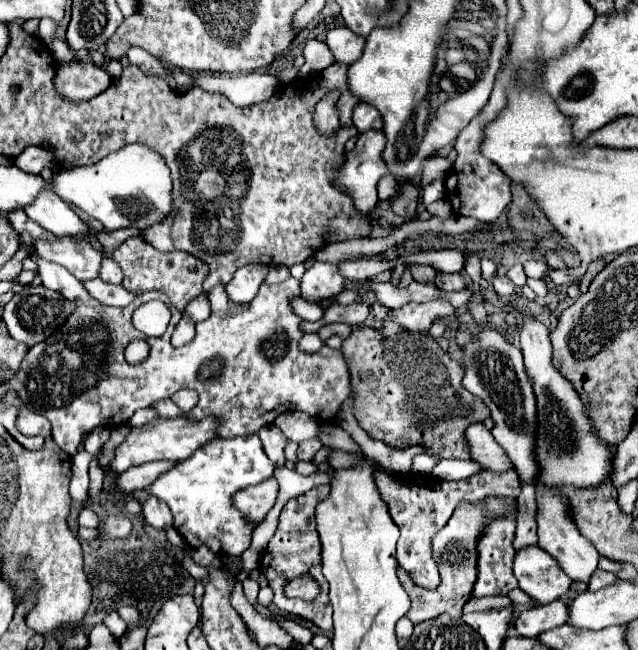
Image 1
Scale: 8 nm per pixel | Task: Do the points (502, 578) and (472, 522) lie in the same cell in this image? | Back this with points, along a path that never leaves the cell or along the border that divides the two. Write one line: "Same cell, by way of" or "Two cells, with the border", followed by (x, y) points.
Two cells, with the border (473, 597), (473, 588), (480, 571), (477, 545), (483, 536), (488, 522), (495, 519), (495, 517), (510, 517), (516, 520)

